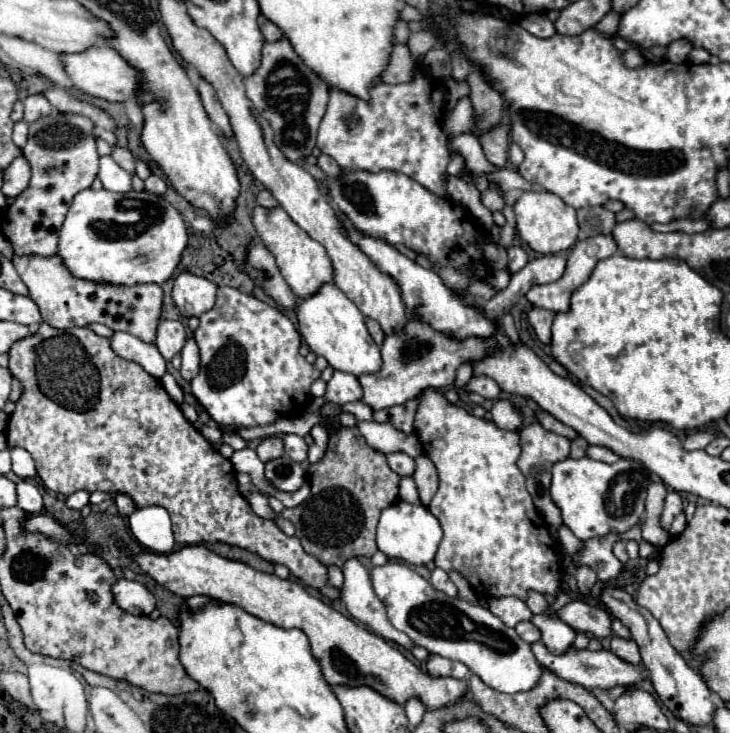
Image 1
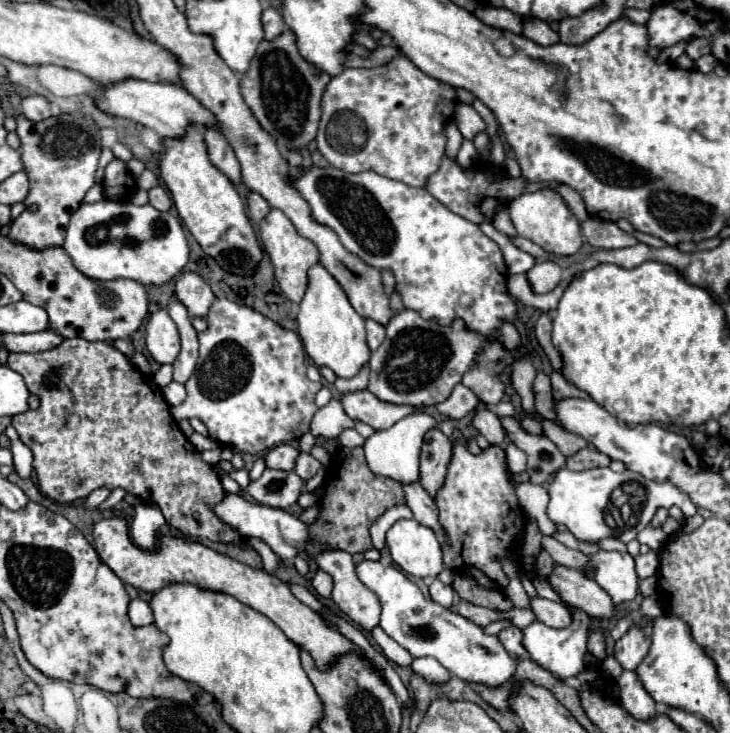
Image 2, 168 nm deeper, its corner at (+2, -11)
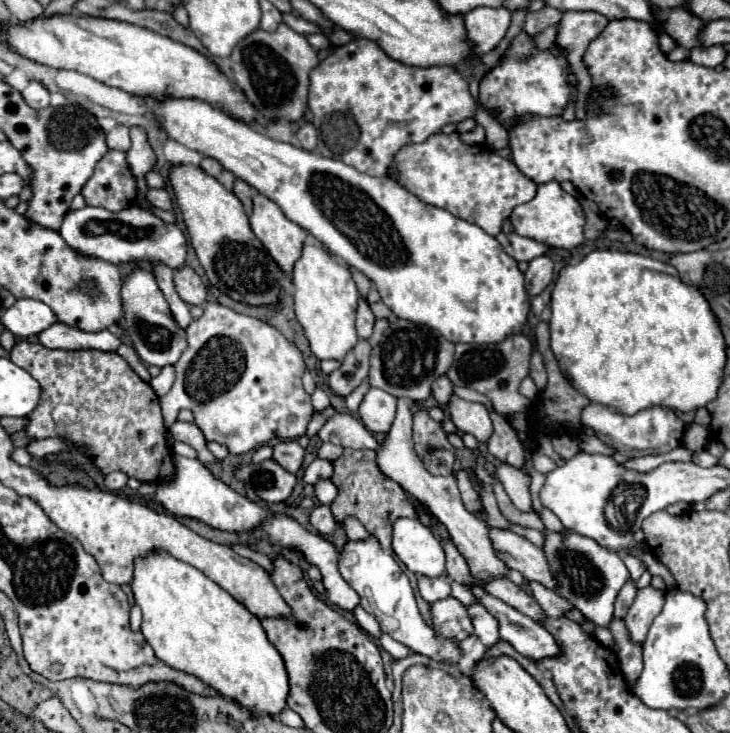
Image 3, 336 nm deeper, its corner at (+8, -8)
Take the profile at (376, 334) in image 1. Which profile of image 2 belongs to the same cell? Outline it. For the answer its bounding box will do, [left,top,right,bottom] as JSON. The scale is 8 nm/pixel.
[366,319,384,351]

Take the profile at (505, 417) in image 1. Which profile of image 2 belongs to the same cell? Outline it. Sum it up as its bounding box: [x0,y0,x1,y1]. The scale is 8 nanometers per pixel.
[472,403,506,445]

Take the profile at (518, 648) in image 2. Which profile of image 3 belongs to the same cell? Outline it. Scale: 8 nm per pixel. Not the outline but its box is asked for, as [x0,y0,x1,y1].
[468,604,498,646]

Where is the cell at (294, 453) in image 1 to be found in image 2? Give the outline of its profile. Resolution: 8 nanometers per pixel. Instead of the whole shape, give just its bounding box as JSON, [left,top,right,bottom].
[294,451,320,481]

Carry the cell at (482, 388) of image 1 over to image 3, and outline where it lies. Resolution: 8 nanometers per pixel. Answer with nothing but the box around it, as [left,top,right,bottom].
[432,376,452,406]

